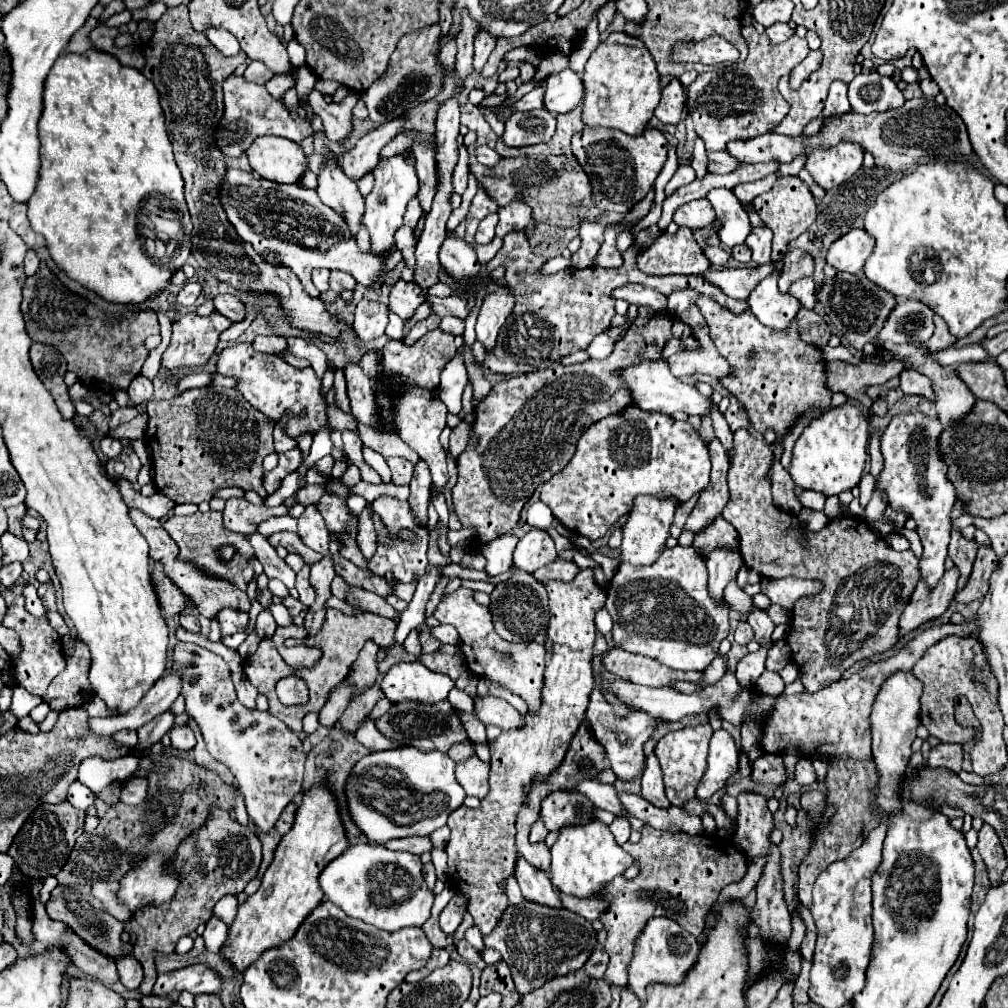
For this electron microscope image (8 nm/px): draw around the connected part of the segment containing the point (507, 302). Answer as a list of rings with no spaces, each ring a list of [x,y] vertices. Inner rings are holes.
[[[502,286],[498,292],[488,294],[484,298],[476,322],[476,340],[484,346],[486,352],[494,350],[498,330],[506,322],[512,308],[514,308],[514,296],[512,290],[506,286]]]

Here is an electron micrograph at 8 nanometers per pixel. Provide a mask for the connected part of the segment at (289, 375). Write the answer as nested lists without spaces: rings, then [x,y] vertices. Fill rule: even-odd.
[[[236,344],[224,348],[218,356],[218,374],[222,376],[236,376],[238,390],[256,410],[266,414],[270,422],[284,424],[284,432],[290,438],[298,438],[302,434],[318,434],[320,430],[328,428],[326,404],[322,398],[322,380],[314,374],[312,368],[298,370],[284,362],[282,358],[256,352],[250,344]],[[286,412],[292,414],[292,420],[284,420]],[[306,414],[306,422],[300,422],[300,416]]]

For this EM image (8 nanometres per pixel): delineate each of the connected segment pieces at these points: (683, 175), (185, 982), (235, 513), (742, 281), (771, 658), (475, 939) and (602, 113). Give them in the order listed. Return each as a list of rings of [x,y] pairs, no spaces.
[[[678,166],[678,170],[676,170],[676,174],[672,176],[672,180],[666,184],[667,197],[670,196],[676,188],[680,188],[680,186],[684,186],[684,184],[690,184],[692,180],[696,180],[694,168],[692,168],[692,166]]]
[[[204,964],[172,970],[166,974],[158,974],[158,980],[152,988],[154,996],[166,996],[172,990],[190,992],[190,994],[212,994],[220,990],[220,978]]]
[[[230,498],[224,508],[224,526],[232,532],[242,532],[242,534],[254,534],[258,532],[258,524],[272,518],[272,516],[282,516],[286,514],[286,506],[276,506],[276,508],[258,508],[250,504],[246,498]]]
[[[766,264],[766,266],[758,266],[758,268],[724,268],[724,270],[714,270],[710,268],[704,278],[710,280],[712,284],[720,286],[724,290],[724,294],[728,294],[730,298],[736,300],[746,300],[750,296],[750,292],[754,290],[754,286],[758,282],[762,282],[762,278],[766,278],[766,274],[774,272],[774,264]]]
[[[778,640],[770,646],[768,650],[768,658],[766,658],[766,670],[772,670],[772,672],[780,672],[788,662],[790,658],[786,658],[786,642],[784,640]]]
[[[477,926],[470,927],[464,938],[477,950],[482,951],[484,949],[483,935],[481,934]]]
[[[612,32],[588,58],[584,74],[584,100],[582,100],[582,122],[584,126],[614,128],[628,136],[638,136],[646,130],[654,108],[660,102],[658,70],[644,48],[640,38],[632,38],[624,32]]]

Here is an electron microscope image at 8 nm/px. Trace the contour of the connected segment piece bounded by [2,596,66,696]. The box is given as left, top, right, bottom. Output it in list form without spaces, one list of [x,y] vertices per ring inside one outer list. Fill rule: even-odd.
[[[16,596],[14,602],[8,606],[8,612],[2,620],[6,628],[12,628],[22,642],[22,654],[18,658],[12,658],[12,668],[14,668],[14,678],[16,682],[26,688],[34,696],[44,696],[48,684],[56,674],[60,674],[66,666],[64,652],[62,652],[62,640],[56,634],[56,630],[48,624],[48,618],[34,618],[26,612],[24,608],[24,596]]]

